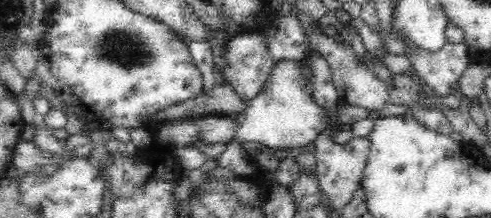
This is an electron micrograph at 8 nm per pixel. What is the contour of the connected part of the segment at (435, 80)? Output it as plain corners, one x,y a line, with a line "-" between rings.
395,32
404,41
406,53
420,79
433,91
436,97
447,97
455,91
457,81
470,65
469,51
464,43
447,43
440,51
427,52
413,44
403,32

